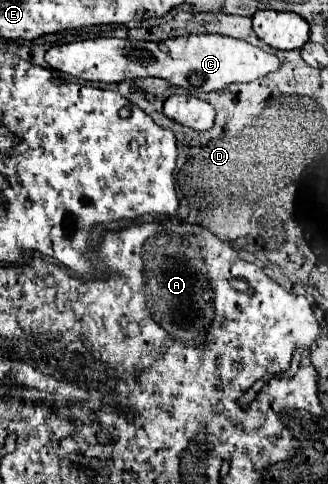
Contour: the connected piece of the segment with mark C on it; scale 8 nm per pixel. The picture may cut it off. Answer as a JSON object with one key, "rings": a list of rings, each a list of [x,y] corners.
{"rings":[[[188,34],[162,42],[94,38],[54,46],[46,52],[46,62],[54,70],[90,82],[122,82],[156,76],[190,92],[212,92],[236,82],[254,82],[280,70],[282,66],[278,56],[274,56],[272,52],[264,52],[262,48],[252,46],[244,40],[236,40],[222,34]]]}

